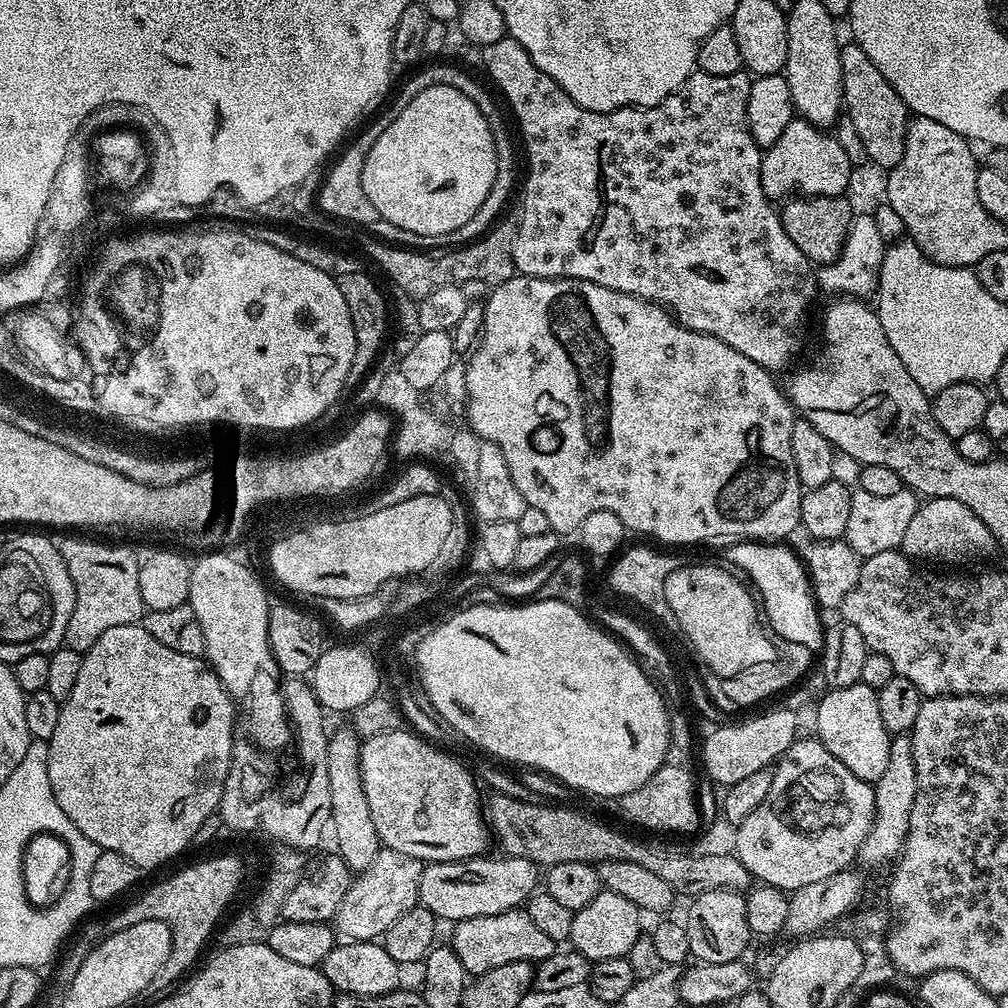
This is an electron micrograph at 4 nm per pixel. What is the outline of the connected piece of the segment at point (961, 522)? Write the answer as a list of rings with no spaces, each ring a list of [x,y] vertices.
[[[937,496],[925,499],[923,503],[917,507],[914,519],[910,521],[910,526],[906,529],[906,538],[902,538],[900,548],[902,549],[905,556],[911,558],[916,562],[924,562],[920,560],[937,560],[940,564],[964,564],[967,560],[980,560],[983,556],[988,556],[997,547],[996,539],[990,534],[990,530],[986,526],[986,522],[982,522],[982,518],[978,518],[978,514],[974,514],[974,510],[970,510],[970,506],[962,506],[962,502],[958,502],[954,498],[938,498]]]

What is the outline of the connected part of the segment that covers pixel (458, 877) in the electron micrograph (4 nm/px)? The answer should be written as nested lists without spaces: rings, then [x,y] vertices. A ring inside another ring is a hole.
[[[492,855],[471,856],[469,860],[454,862],[425,863],[419,879],[419,905],[434,913],[440,922],[482,918],[486,914],[502,914],[511,908],[520,908],[537,891],[537,865],[526,858]]]

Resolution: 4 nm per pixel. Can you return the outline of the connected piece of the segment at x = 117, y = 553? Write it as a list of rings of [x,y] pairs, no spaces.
[[[68,534],[61,536],[64,537],[58,540],[58,547],[76,591],[74,610],[70,614],[70,622],[66,622],[63,647],[83,654],[113,626],[143,621],[146,609],[142,602],[142,590],[138,590],[140,560],[128,548],[87,544],[84,540],[71,540]]]

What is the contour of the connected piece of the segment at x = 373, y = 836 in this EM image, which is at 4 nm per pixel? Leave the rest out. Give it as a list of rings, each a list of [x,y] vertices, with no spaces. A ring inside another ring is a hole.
[[[350,730],[334,732],[327,748],[327,770],[330,781],[330,826],[334,830],[337,853],[353,872],[361,872],[368,868],[381,850],[377,827],[371,817],[370,806],[366,801],[365,788],[361,782],[360,772],[360,740]]]

